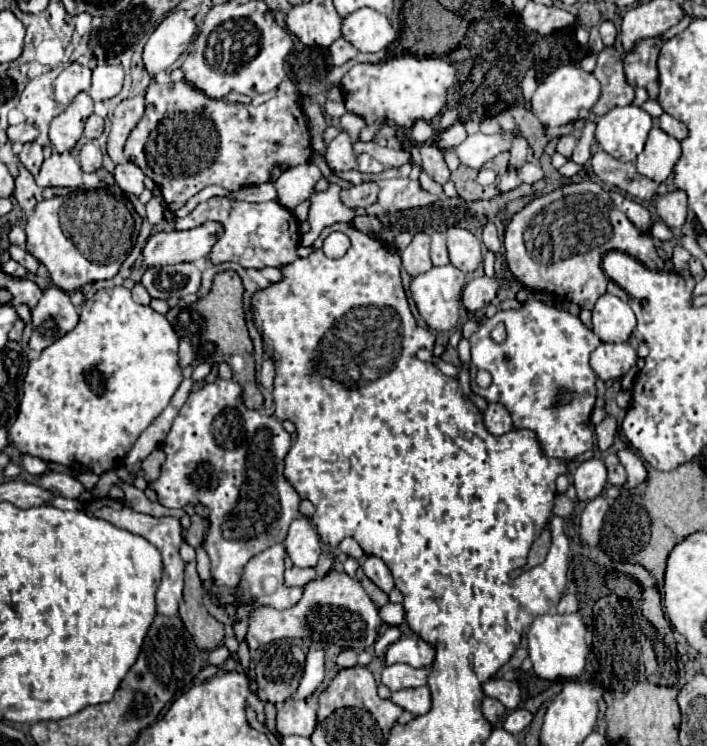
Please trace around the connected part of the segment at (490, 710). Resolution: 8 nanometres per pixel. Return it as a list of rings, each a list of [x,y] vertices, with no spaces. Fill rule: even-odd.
[[[485,697],[483,699],[483,715],[485,719],[493,725],[493,727],[499,727],[507,715],[507,709],[503,703],[499,703],[497,699],[491,699],[491,697]]]

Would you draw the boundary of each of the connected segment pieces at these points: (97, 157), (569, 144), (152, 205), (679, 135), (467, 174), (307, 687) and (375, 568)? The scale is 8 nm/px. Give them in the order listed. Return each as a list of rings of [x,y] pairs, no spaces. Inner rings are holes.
[[[87,141],[87,143],[81,147],[79,161],[81,161],[83,171],[89,171],[89,173],[91,173],[91,171],[101,169],[101,159],[103,159],[103,155],[101,155],[99,147],[97,147],[93,141]]]
[[[563,135],[559,139],[559,143],[557,143],[557,153],[565,155],[569,159],[571,153],[573,153],[573,149],[575,149],[575,145],[577,145],[577,139],[573,135]]]
[[[153,195],[153,199],[147,203],[147,219],[157,225],[163,221],[163,211],[165,211],[165,203],[161,199],[161,195]]]
[[[663,113],[663,115],[657,119],[657,125],[659,125],[665,133],[669,133],[671,137],[675,137],[675,139],[679,139],[679,141],[687,137],[687,127],[685,127],[679,119],[675,119],[675,117],[667,115],[667,113]]]
[[[459,165],[457,171],[451,173],[451,181],[457,187],[459,197],[465,201],[477,201],[477,199],[491,199],[497,195],[495,187],[483,187],[477,183],[477,171],[469,169],[465,165]]]
[[[313,647],[309,653],[307,653],[307,663],[305,663],[305,673],[299,683],[299,689],[295,693],[297,699],[307,699],[323,681],[323,673],[325,673],[325,667],[323,667],[323,657],[325,657],[325,651],[319,649],[319,647]]]
[[[367,557],[367,561],[363,563],[363,571],[365,571],[365,575],[381,589],[381,591],[385,591],[385,593],[389,593],[393,587],[395,587],[395,583],[393,583],[393,575],[391,575],[391,571],[387,569],[387,565],[381,561],[381,559],[377,559],[377,557]]]

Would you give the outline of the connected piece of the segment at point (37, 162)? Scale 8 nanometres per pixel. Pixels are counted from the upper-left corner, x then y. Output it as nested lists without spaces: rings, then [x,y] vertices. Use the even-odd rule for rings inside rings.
[[[25,143],[23,145],[23,151],[19,153],[19,159],[21,159],[21,163],[33,173],[33,175],[37,175],[39,173],[39,167],[41,167],[41,163],[43,163],[43,147],[39,145],[39,143]]]

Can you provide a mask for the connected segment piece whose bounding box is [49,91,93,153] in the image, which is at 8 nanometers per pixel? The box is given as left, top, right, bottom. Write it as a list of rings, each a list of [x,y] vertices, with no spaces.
[[[83,91],[73,103],[51,121],[49,139],[59,153],[71,151],[83,133],[85,119],[93,113],[93,99]]]

